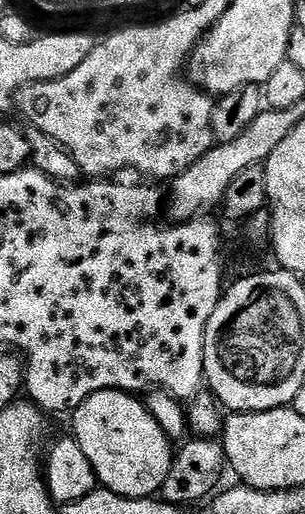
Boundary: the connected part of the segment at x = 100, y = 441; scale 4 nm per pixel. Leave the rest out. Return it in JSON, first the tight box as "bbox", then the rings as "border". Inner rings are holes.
{"bbox":[70,390,173,498],"border":[[[102,390],[93,392],[89,400],[85,400],[70,415],[73,437],[81,444],[81,452],[89,456],[89,464],[93,464],[93,472],[98,485],[104,490],[111,490],[126,498],[150,498],[158,495],[165,484],[165,476],[169,476],[173,457],[173,442],[161,432],[161,424],[153,420],[146,405],[139,402],[134,393],[125,390]]]}

